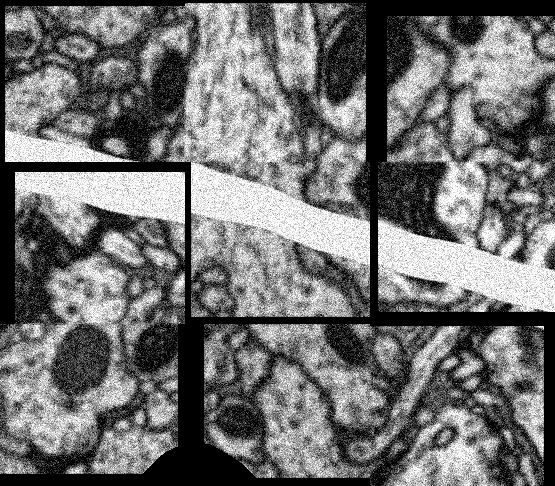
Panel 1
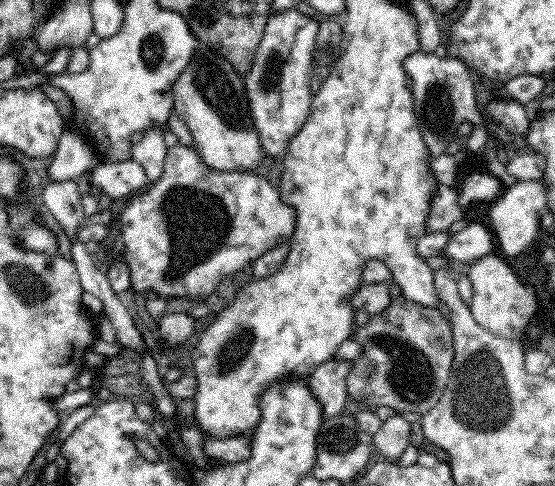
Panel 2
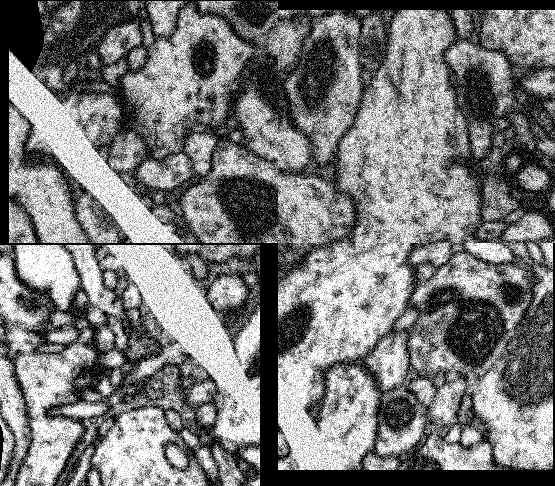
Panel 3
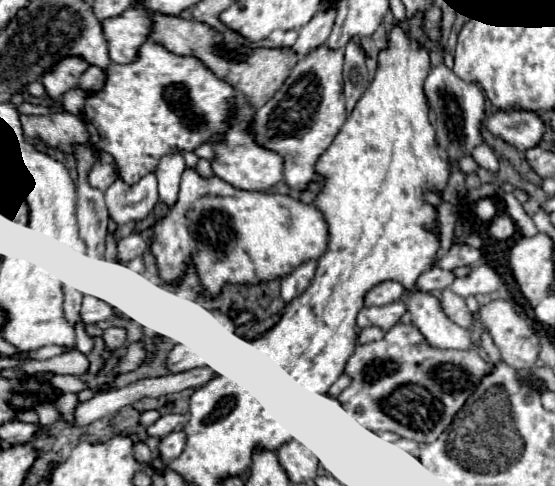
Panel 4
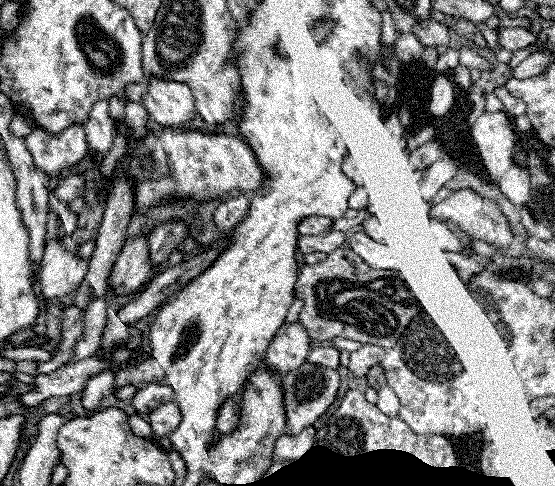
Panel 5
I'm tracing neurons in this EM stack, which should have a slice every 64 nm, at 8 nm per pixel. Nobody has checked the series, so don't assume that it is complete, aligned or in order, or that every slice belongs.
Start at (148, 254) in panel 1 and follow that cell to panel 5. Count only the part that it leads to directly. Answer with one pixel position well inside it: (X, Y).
(353, 218)

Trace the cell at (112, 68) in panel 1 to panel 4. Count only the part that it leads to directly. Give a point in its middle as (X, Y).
(544, 164)

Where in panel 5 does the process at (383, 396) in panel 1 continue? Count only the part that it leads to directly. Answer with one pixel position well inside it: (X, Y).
(152, 395)

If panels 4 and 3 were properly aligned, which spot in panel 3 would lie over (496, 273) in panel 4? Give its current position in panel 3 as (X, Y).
(539, 222)

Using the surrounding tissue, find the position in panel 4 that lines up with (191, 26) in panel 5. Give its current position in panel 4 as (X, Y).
(309, 113)

